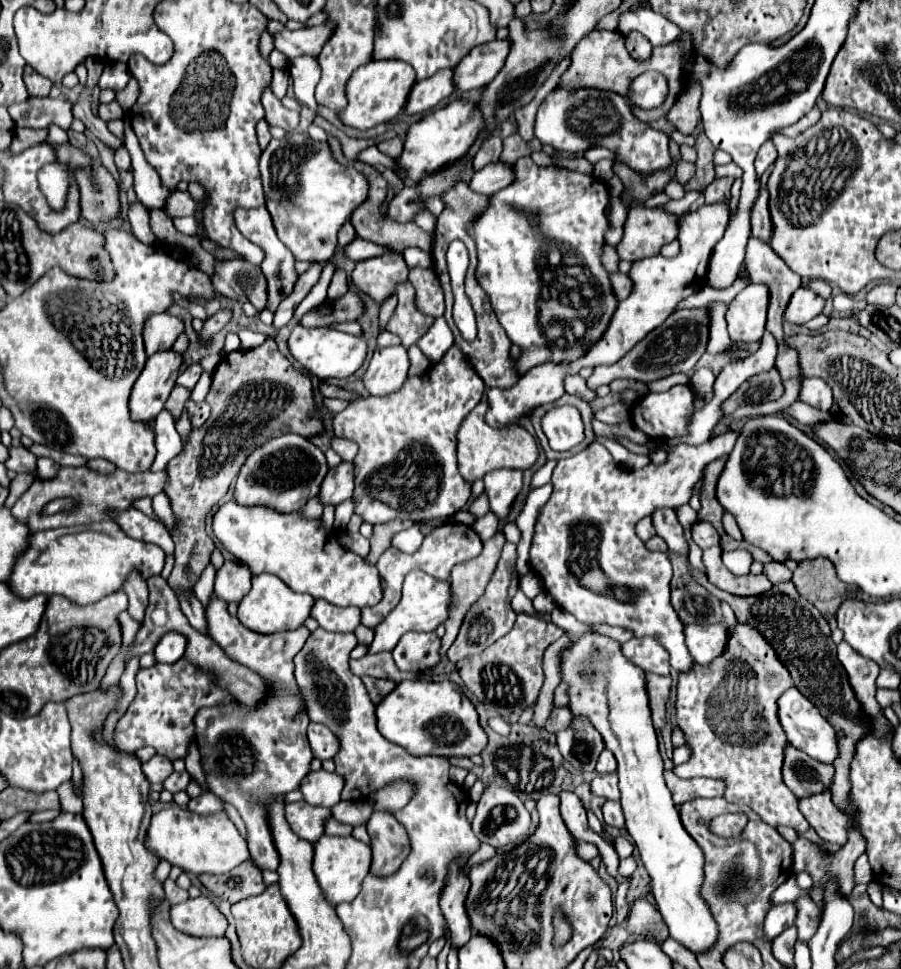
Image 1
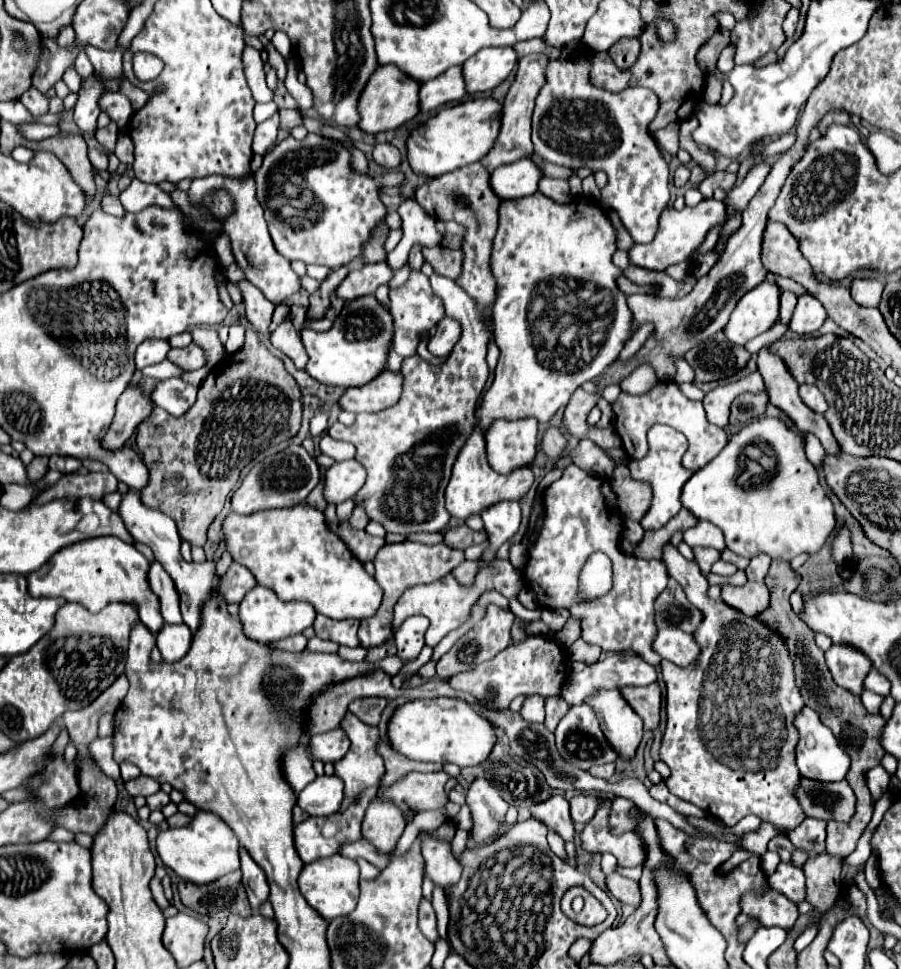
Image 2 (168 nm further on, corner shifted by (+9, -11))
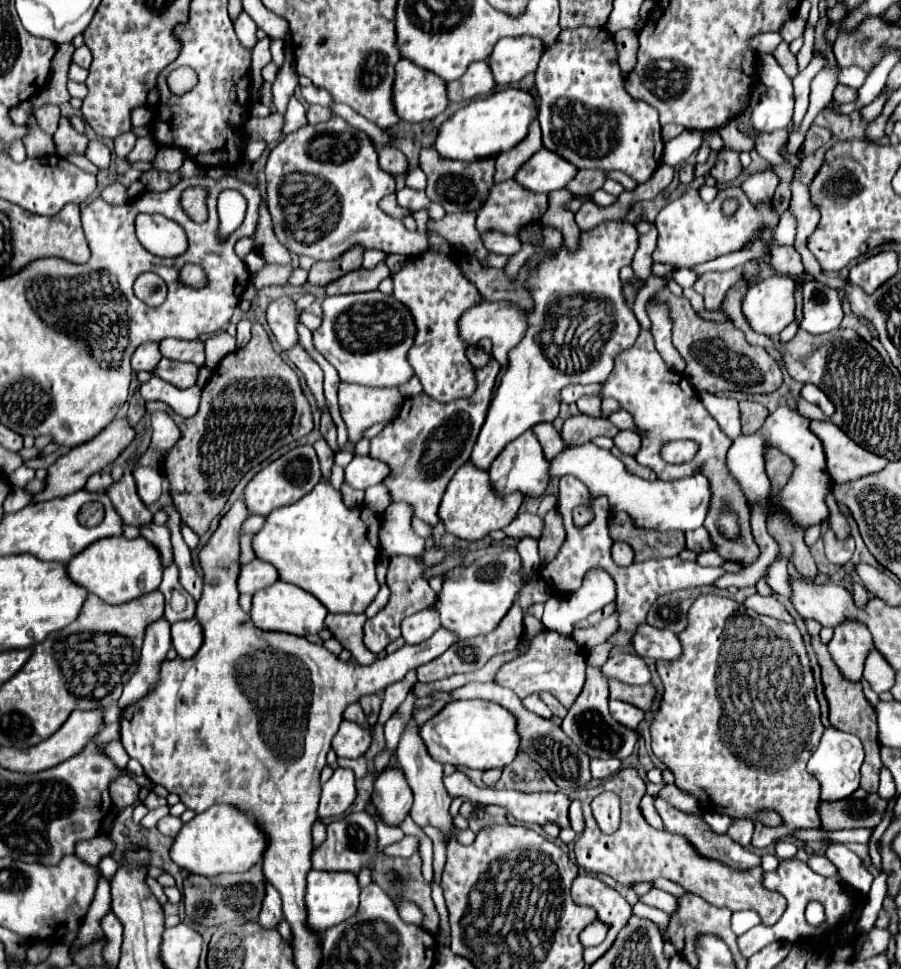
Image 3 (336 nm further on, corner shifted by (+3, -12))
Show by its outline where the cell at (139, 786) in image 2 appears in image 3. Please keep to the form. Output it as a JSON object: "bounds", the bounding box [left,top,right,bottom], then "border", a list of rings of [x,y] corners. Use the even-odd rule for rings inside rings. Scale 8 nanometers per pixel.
{"bounds":[110,775,140,811],"border":[[[128,775],[118,777],[118,781],[112,781],[110,797],[112,797],[114,809],[122,811],[128,805],[132,805],[134,801],[138,801],[138,791],[140,791],[140,785],[134,779],[130,779]]]}

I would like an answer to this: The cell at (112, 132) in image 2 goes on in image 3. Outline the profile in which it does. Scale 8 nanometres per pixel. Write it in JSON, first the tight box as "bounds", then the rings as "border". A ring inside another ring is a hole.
{"bounds":[114,131,136,157],"border":[[[130,131],[128,133],[122,133],[120,137],[114,139],[114,153],[118,157],[126,157],[132,151],[134,141],[136,141],[136,135],[134,133],[130,133]]]}

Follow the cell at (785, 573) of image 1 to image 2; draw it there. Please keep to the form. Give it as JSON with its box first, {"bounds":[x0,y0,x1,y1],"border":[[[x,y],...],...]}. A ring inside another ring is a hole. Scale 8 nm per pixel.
{"bounds":[744,554,772,582],"border":[[[764,554],[752,556],[752,558],[750,558],[748,568],[744,570],[744,572],[746,572],[748,582],[762,582],[762,580],[764,580],[764,576],[768,574],[770,560],[772,560],[772,558],[770,558],[770,556],[764,556]]]}

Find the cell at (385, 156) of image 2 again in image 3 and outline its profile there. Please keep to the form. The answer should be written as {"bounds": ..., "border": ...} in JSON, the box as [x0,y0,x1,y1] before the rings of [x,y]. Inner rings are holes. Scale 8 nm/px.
{"bounds":[378,147,408,173],"border":[[[382,147],[378,151],[380,157],[380,167],[388,173],[404,173],[408,169],[408,159],[402,151],[398,151],[396,147]]]}

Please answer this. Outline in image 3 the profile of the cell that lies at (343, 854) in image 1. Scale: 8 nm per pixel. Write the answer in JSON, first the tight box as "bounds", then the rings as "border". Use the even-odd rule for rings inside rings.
{"bounds":[306,871,360,933],"border":[[[308,871],[308,887],[306,887],[306,909],[308,909],[308,927],[314,927],[316,933],[324,933],[328,927],[352,917],[358,911],[360,885],[354,873],[324,873],[324,871]]]}

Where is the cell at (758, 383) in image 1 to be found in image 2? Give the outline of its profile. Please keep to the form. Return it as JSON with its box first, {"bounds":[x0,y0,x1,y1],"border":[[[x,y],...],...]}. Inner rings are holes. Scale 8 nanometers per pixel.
{"bounds":[730,392,768,426],"border":[[[766,392],[762,394],[740,394],[736,396],[734,404],[732,404],[732,414],[730,414],[730,422],[736,426],[736,424],[746,424],[758,416],[764,414],[766,410],[766,404],[768,404],[768,396]]]}

